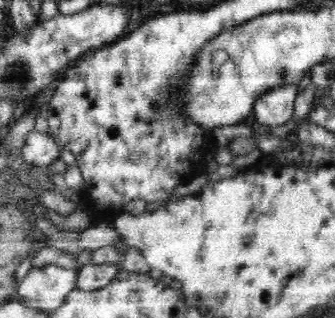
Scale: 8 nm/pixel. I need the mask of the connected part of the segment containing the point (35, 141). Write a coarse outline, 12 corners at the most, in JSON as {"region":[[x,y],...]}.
{"region":[[33,131],[21,157],[29,166],[46,168],[61,160],[53,137]]}

